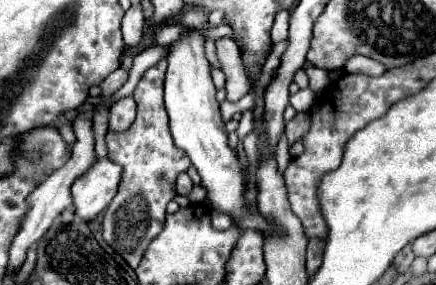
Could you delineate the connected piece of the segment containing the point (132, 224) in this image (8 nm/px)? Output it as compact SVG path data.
M161 60L149 68L135 88L137 118L125 132L107 134L109 160L123 166L123 176L119 190L103 216L103 238L105 242L121 254L131 268L137 268L149 242L159 234L165 220L165 206L173 200L175 178L185 172L191 162L185 152L181 152L169 134L167 112L163 106L163 80L165 80L167 60Z

